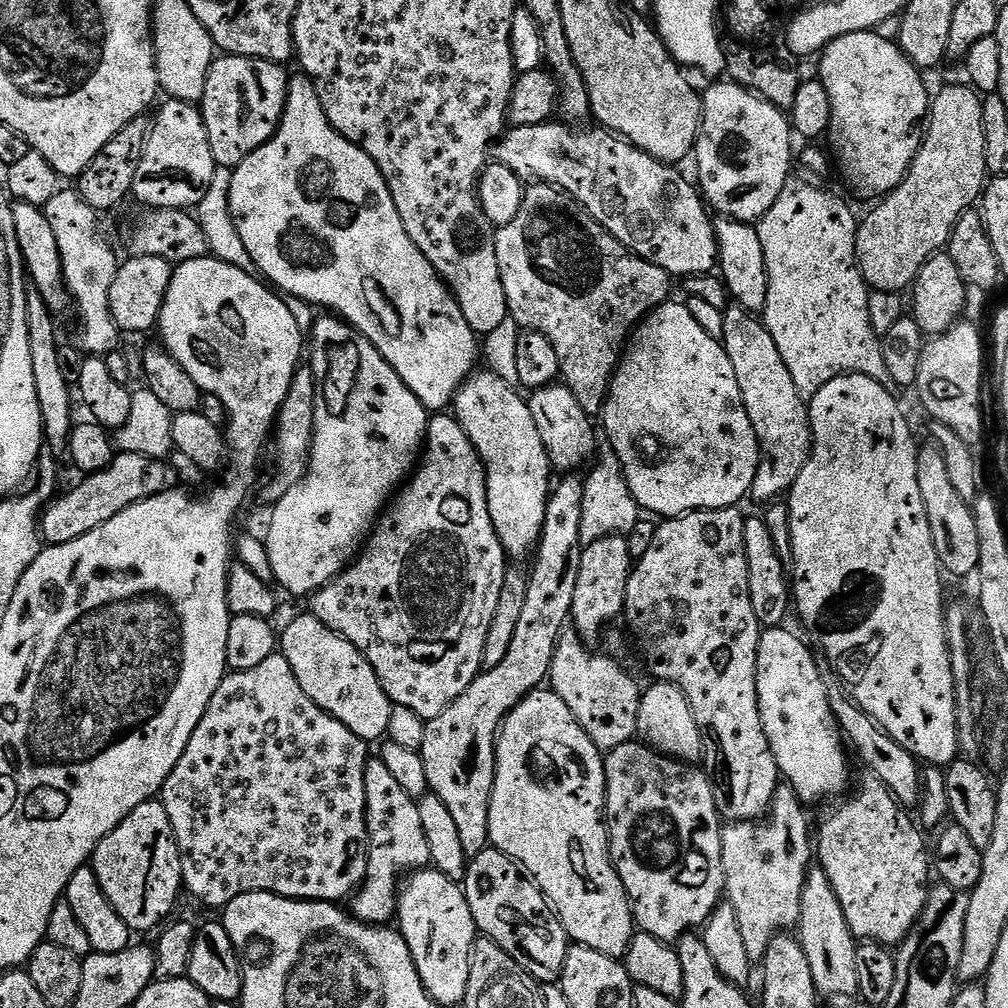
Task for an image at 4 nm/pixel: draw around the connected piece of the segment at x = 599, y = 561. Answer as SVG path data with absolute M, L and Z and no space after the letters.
M620 534L598 538L598 542L583 545L583 549L584 553L578 562L578 583L574 585L570 624L585 644L596 646L599 640L601 643L609 627L607 624L623 613L628 574L634 561L627 539Z

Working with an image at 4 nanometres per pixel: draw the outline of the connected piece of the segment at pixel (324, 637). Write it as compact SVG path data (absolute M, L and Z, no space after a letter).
M304 614L294 617L285 626L284 632L282 628L278 648L286 662L290 662L290 670L294 670L298 686L306 690L306 694L322 711L338 718L338 722L354 730L354 734L365 742L380 742L387 737L392 700L386 690L382 690L382 682L378 682L378 674L374 674L370 662L366 662L364 655L346 642L346 638L318 622L318 618Z

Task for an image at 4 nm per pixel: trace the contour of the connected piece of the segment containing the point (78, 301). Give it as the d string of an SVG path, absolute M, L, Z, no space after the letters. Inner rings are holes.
M61 189L43 207L62 254L63 276L80 316L81 349L89 355L105 356L119 349L120 331L110 314L110 288L120 265L105 236L99 231L99 213L80 196L79 191Z

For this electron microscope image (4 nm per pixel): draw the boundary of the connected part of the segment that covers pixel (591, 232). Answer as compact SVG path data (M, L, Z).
M536 182L533 185L533 188L529 187L525 191L524 201L516 217L495 229L498 270L502 278L502 290L506 290L508 314L515 324L520 325L521 329L538 330L542 334L546 334L546 338L550 338L550 342L554 345L554 351L557 352L560 359L560 374L563 383L567 384L568 389L576 395L582 410L586 410L588 416L596 418L603 413L604 403L608 401L608 388L612 384L612 376L616 372L616 366L620 362L630 333L648 313L669 299L668 291L671 290L673 281L666 270L662 270L656 264L646 262L641 256L635 256L629 248L622 246L622 242L618 242L618 238L614 238L597 220L592 219L591 214L573 196L566 194L553 184Z

